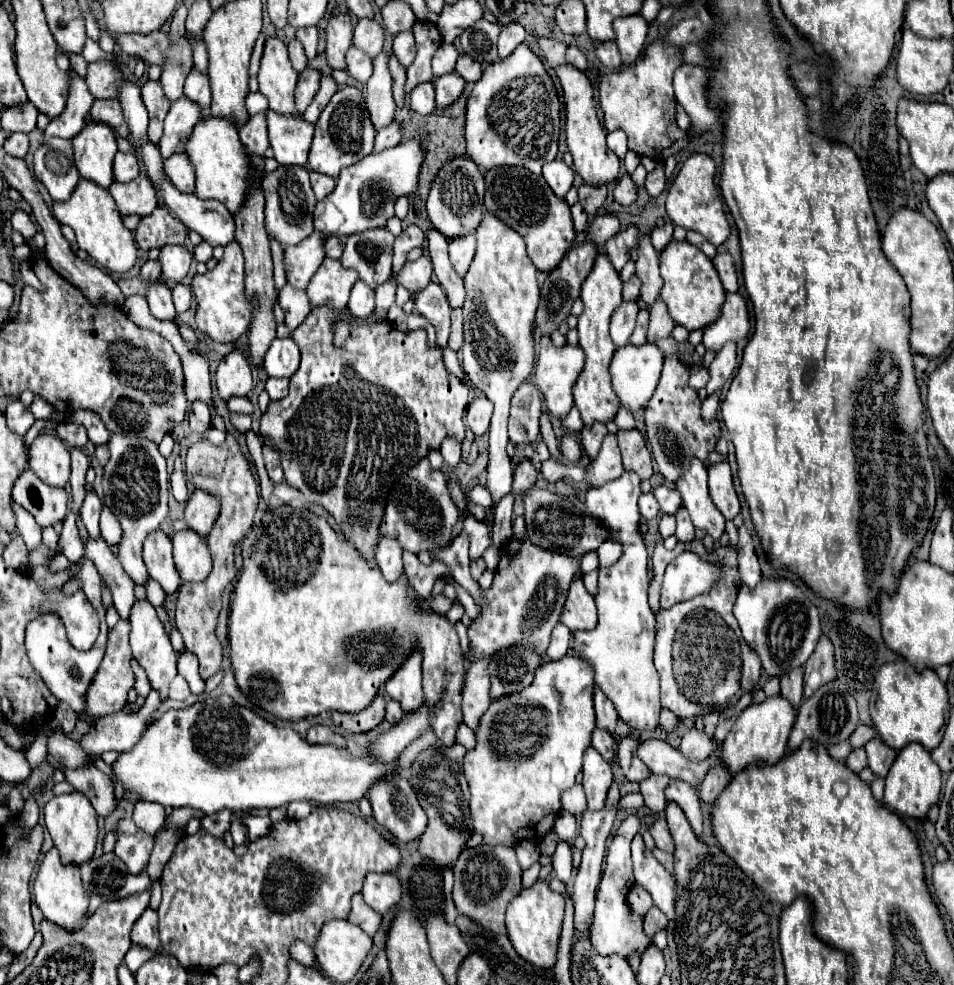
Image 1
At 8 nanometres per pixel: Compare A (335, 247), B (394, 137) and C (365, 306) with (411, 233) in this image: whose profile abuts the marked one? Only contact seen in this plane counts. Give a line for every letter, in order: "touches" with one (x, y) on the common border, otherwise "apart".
A: apart
B: apart
C: apart

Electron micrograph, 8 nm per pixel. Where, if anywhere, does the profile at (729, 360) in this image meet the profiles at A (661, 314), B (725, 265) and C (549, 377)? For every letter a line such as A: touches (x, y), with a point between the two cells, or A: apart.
A: apart
B: apart
C: apart

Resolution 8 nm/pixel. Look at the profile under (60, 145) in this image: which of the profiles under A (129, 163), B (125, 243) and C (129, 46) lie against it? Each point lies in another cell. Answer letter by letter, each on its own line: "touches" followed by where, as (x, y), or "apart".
A: apart
B: touches (70, 195)
C: apart

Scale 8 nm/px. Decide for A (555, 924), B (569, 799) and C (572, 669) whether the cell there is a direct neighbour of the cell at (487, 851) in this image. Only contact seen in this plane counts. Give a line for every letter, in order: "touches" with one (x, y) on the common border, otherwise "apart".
A: touches (506, 911)
B: apart
C: touches (498, 843)

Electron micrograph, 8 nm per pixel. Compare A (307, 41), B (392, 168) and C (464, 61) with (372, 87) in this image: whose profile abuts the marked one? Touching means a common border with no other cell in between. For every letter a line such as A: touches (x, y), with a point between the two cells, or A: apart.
A: apart
B: apart
C: apart

